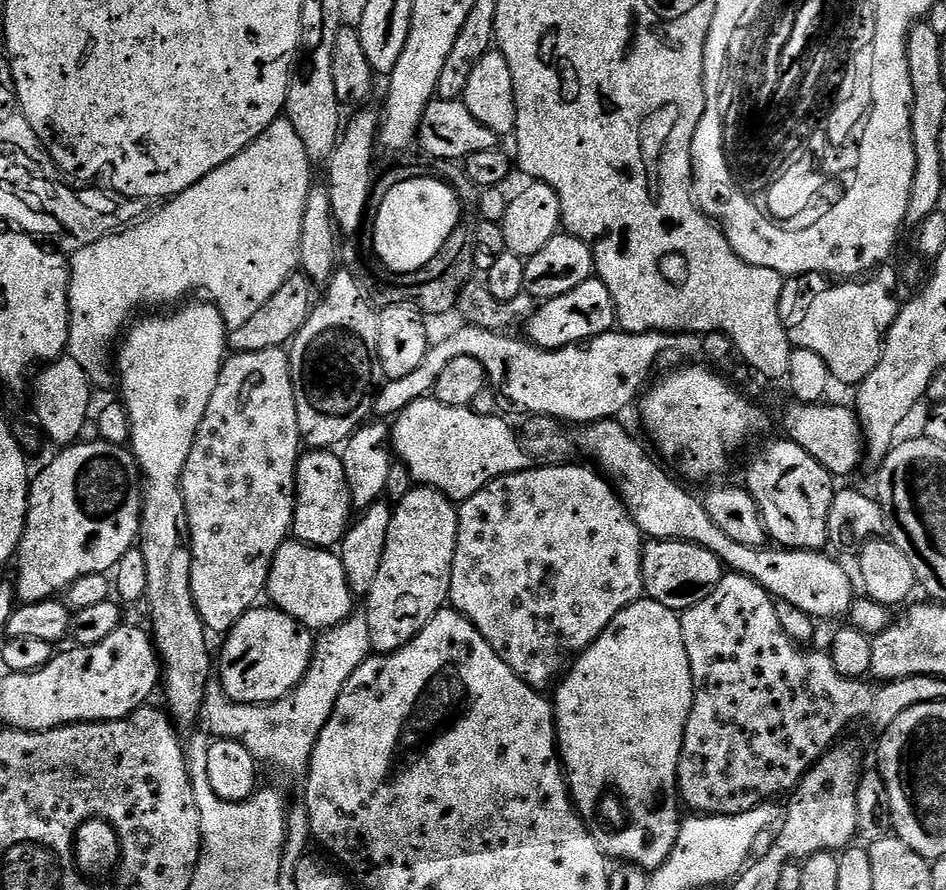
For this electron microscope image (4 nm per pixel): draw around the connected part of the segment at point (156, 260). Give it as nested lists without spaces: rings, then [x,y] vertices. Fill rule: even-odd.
[[[281,116],[262,130],[250,146],[230,158],[230,162],[218,166],[218,170],[210,170],[210,174],[206,174],[202,182],[194,182],[190,190],[182,190],[182,194],[161,203],[153,216],[145,215],[127,228],[111,232],[98,242],[90,242],[90,246],[71,253],[68,270],[70,326],[66,352],[82,370],[86,370],[97,389],[106,387],[111,380],[113,383],[110,357],[114,345],[139,308],[156,310],[159,304],[176,306],[187,301],[191,292],[205,292],[208,295],[205,297],[215,303],[225,325],[233,329],[246,326],[256,311],[270,302],[278,286],[300,267],[302,214],[306,214],[306,198],[314,183],[312,168],[314,162],[306,154],[302,138],[298,138],[287,117]]]

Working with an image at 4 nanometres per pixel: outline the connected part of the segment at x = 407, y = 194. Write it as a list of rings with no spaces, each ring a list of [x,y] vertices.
[[[421,174],[394,186],[378,209],[374,226],[370,229],[372,248],[392,272],[407,274],[421,270],[435,258],[450,234],[461,227],[462,211],[455,190],[444,180],[433,179]]]

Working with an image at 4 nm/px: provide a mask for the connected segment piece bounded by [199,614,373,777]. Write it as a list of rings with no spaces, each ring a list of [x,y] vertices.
[[[353,614],[343,620],[338,626],[323,629],[315,637],[312,645],[312,660],[308,663],[308,669],[298,682],[298,686],[286,693],[281,700],[275,700],[272,704],[239,704],[234,702],[226,694],[226,690],[220,685],[219,679],[209,679],[204,691],[204,705],[200,707],[199,719],[204,720],[208,727],[209,737],[218,740],[232,740],[240,744],[261,765],[269,764],[280,772],[289,772],[292,776],[303,777],[308,770],[308,763],[314,750],[314,742],[318,742],[318,734],[322,734],[322,726],[332,717],[334,706],[338,702],[338,694],[342,694],[342,686],[350,679],[350,674],[362,662],[373,655],[372,643],[370,642],[370,622],[367,615]]]

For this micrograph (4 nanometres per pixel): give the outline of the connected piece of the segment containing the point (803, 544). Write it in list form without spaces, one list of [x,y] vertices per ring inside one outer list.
[[[772,440],[756,452],[748,464],[743,483],[764,520],[764,531],[781,548],[805,548],[808,552],[824,550],[828,543],[830,502],[834,495],[834,477],[802,446],[792,440]]]

